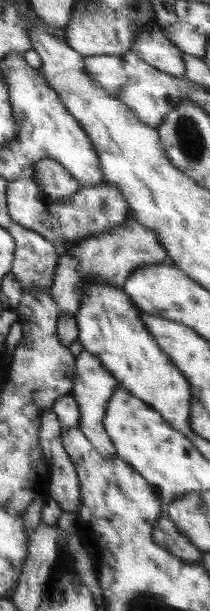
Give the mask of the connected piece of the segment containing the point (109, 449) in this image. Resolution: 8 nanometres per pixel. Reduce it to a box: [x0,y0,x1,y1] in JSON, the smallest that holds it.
[72,350,119,459]

